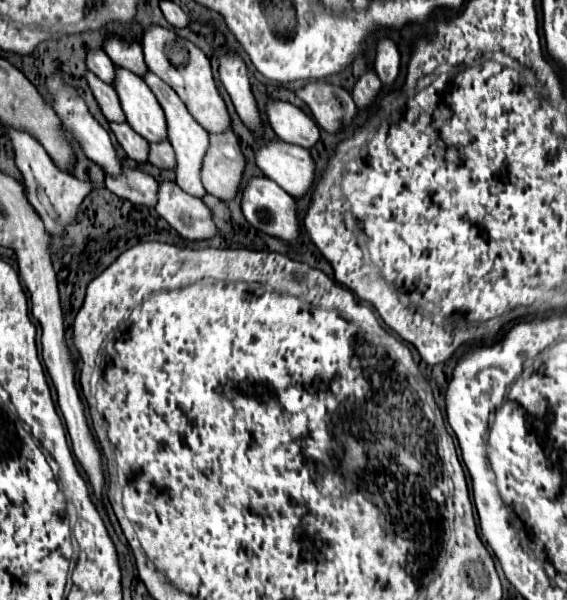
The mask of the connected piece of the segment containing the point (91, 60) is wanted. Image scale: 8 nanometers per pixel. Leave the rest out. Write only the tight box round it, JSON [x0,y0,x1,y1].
[86,48,114,84]

